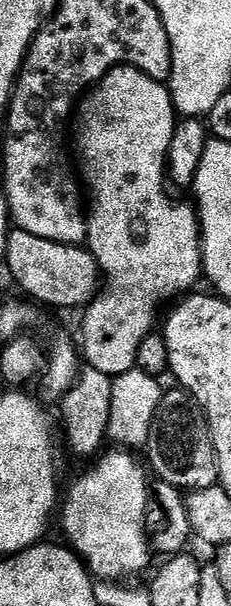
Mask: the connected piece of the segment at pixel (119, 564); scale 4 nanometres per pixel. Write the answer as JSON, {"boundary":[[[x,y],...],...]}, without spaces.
{"boundary":[[[127,451],[104,452],[88,473],[66,486],[61,501],[66,544],[75,550],[92,578],[118,582],[135,577],[151,565],[153,545],[149,540],[146,512],[151,500],[148,470]]]}

